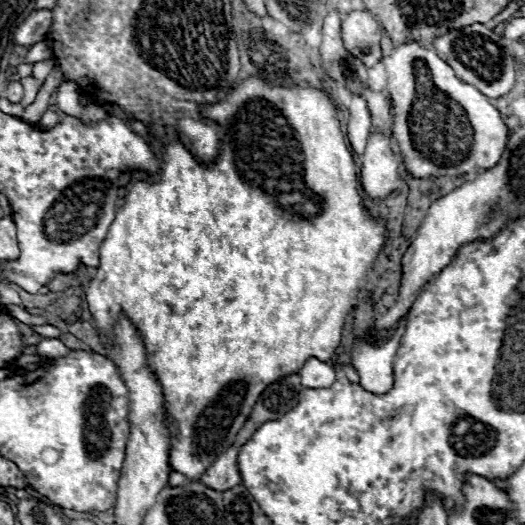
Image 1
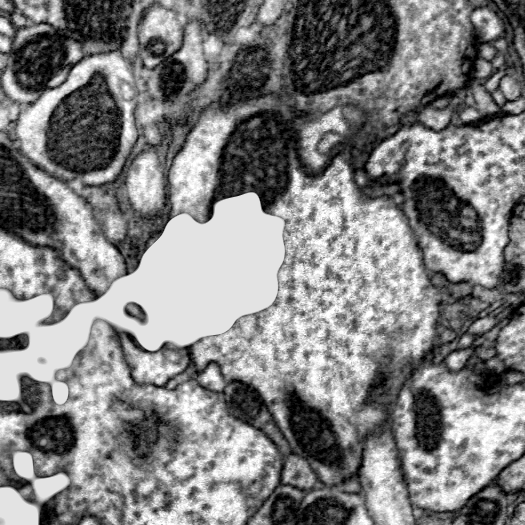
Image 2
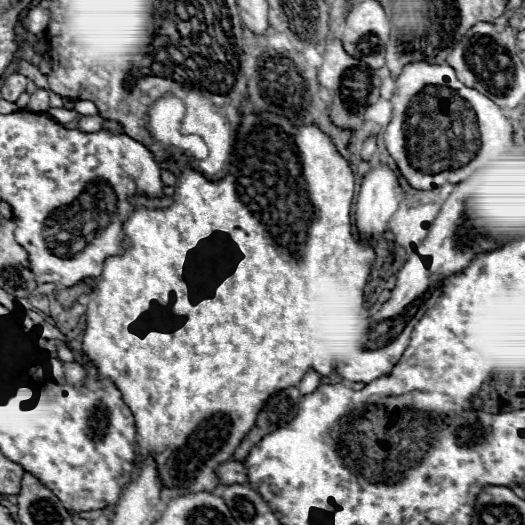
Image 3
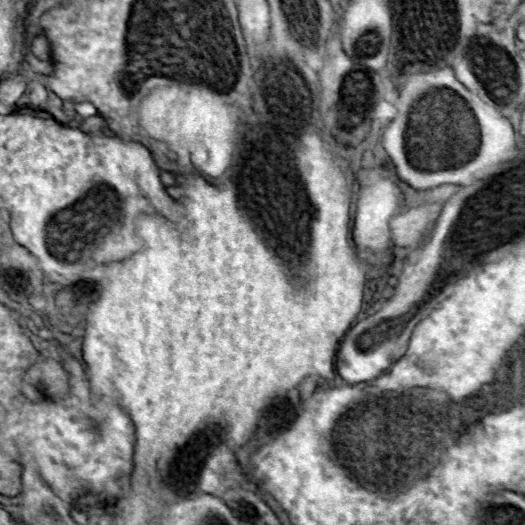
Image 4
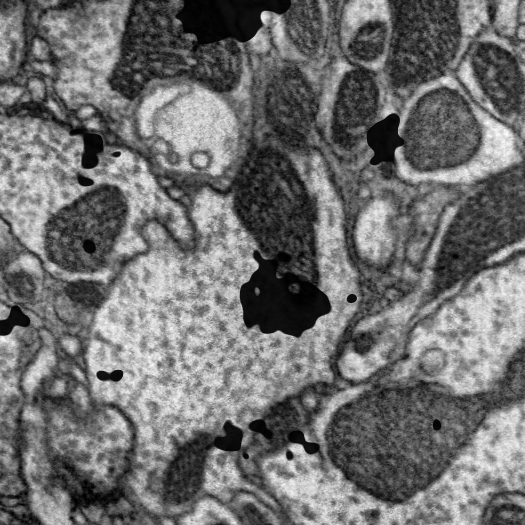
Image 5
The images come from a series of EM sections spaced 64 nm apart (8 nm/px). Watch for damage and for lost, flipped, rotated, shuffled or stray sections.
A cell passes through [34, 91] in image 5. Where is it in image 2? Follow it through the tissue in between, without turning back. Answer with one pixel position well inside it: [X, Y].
[485, 105]

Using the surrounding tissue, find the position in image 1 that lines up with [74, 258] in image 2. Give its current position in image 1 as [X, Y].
[450, 258]

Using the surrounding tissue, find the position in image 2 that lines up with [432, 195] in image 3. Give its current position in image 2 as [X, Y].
[92, 195]

